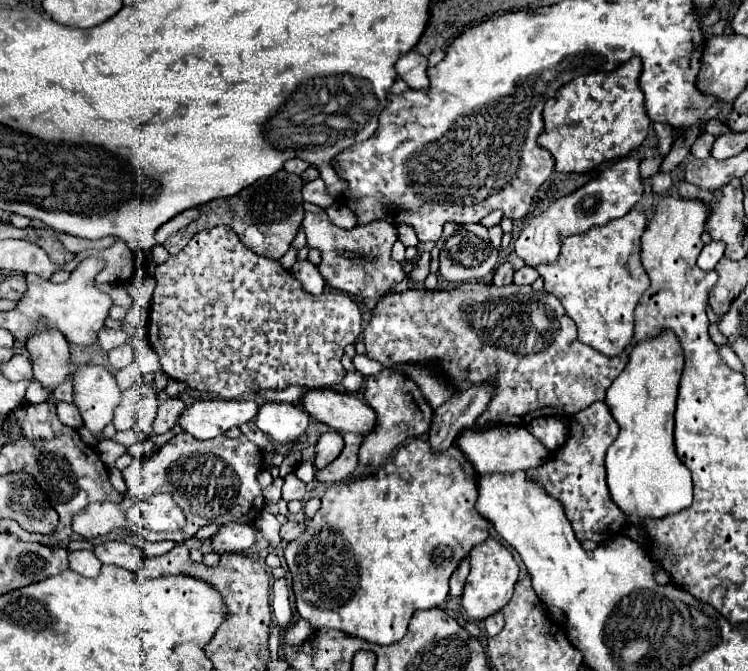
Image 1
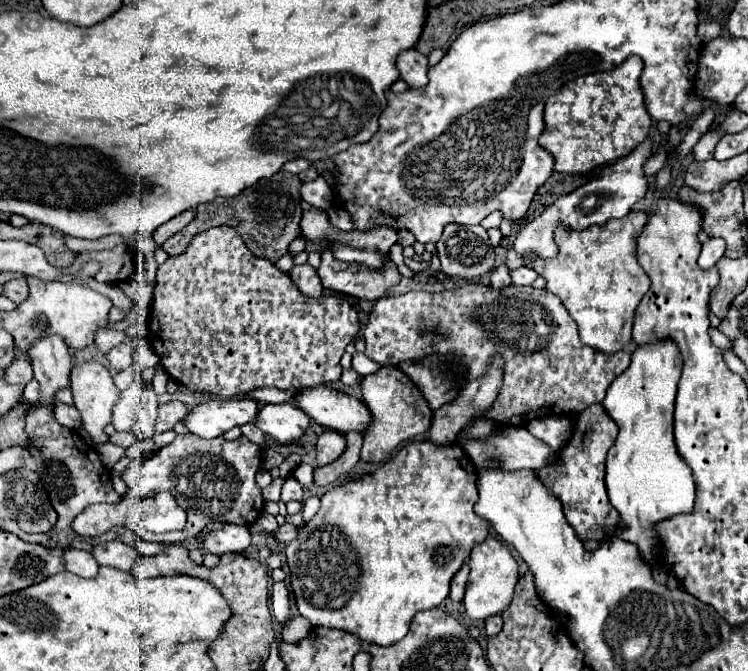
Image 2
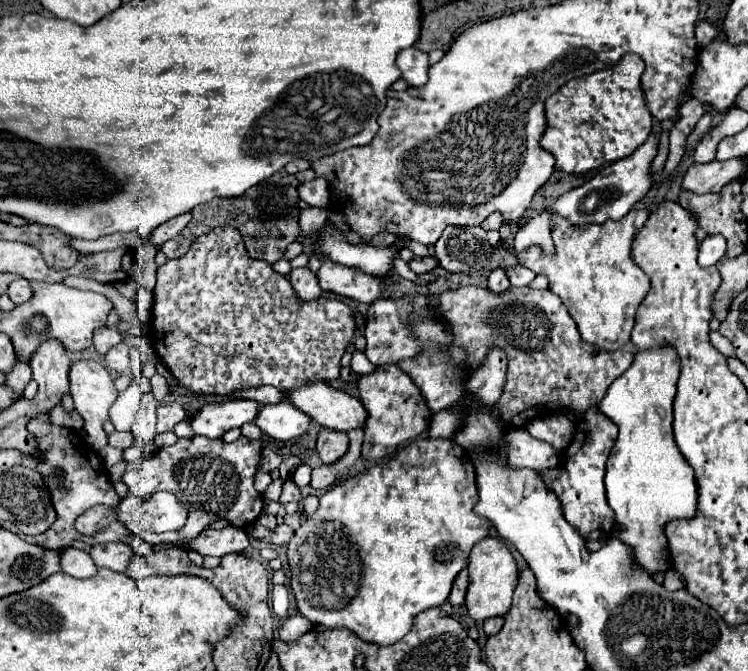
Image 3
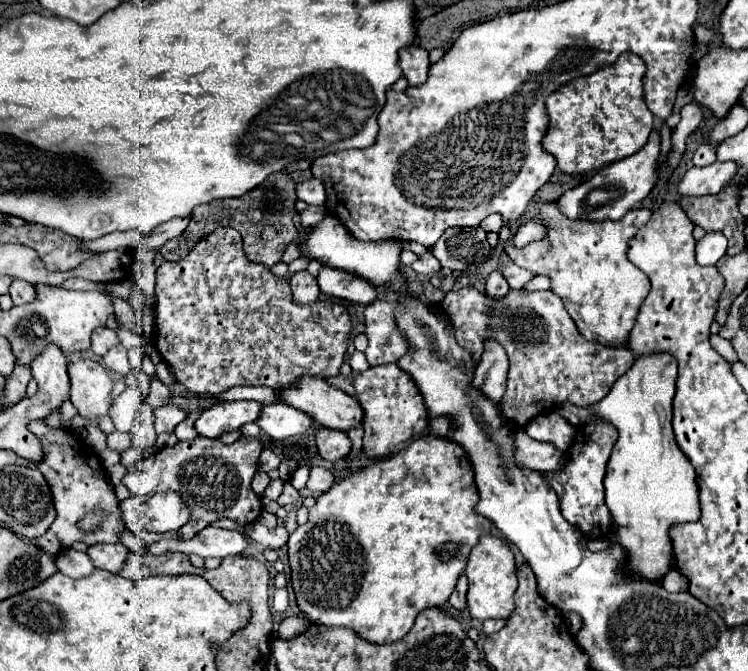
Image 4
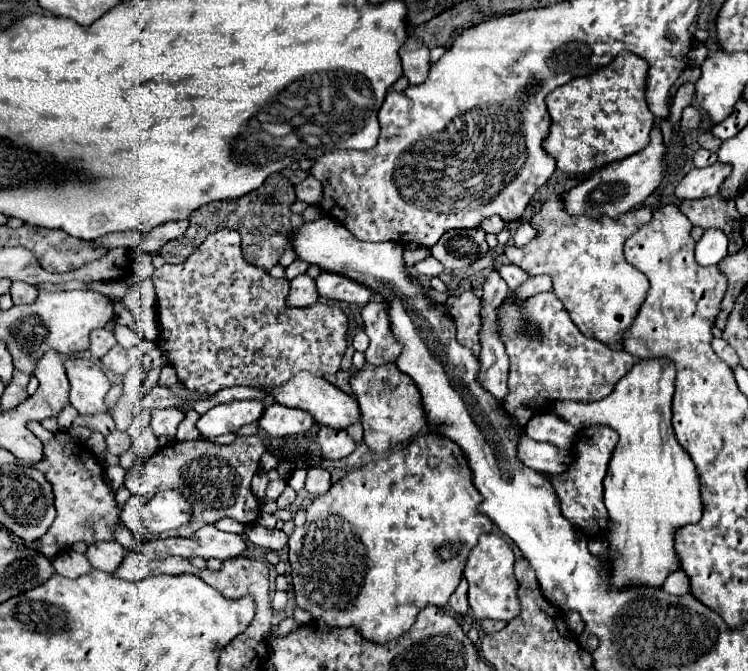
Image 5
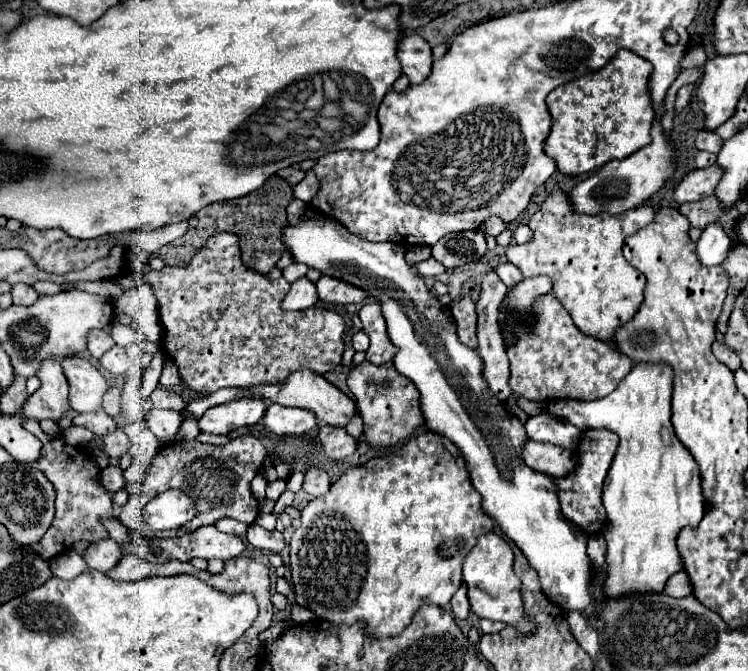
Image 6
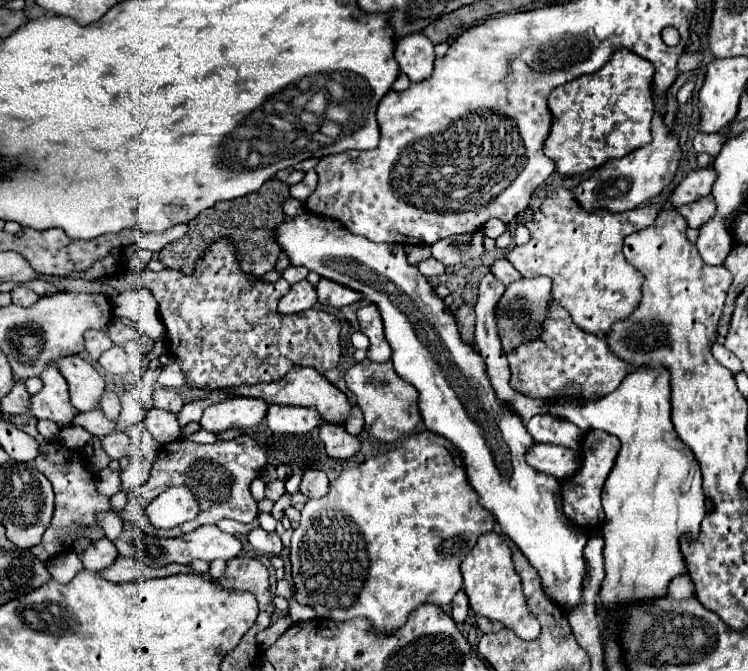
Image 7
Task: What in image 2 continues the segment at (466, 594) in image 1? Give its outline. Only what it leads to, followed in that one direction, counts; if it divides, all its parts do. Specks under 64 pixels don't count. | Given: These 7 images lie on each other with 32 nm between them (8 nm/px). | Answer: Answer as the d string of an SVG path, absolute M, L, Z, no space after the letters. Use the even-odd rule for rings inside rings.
M486 538L482 544L472 548L470 554L470 576L464 594L464 608L472 620L486 620L488 616L500 614L512 600L514 586L518 582L518 564L510 550L496 538Z

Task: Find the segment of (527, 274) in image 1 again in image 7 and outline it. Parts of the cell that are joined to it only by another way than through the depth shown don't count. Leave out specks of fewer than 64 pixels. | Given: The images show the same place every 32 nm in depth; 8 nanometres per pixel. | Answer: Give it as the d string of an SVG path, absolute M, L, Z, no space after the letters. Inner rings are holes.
M498 260L490 270L492 270L494 276L496 276L502 284L506 284L506 286L522 278L522 274L520 274L508 260Z

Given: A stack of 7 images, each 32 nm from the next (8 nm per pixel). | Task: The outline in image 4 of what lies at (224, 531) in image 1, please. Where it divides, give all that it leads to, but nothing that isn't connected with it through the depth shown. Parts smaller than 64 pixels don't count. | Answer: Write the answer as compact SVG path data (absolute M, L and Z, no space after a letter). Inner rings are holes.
M208 526L200 536L194 536L192 540L160 540L156 544L148 546L150 554L164 554L164 552L184 552L184 554L198 554L202 558L216 556L234 556L242 554L248 546L248 540L244 532L238 530L222 530Z

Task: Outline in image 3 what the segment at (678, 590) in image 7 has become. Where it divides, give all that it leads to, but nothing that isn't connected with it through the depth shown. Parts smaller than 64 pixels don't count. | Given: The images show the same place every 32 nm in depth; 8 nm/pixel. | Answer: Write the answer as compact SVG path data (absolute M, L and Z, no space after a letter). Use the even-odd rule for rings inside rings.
M669 569L665 573L665 579L663 586L668 590L668 591L676 591L684 588L684 581L682 578L680 578L680 575L672 569Z

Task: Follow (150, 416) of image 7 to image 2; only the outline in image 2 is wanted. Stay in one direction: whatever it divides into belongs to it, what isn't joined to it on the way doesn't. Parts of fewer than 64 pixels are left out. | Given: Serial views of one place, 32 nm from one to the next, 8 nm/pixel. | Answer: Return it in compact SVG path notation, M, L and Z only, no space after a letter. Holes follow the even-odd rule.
M166 402L158 406L158 420L156 420L156 432L166 432L172 430L176 422L180 422L184 418L186 406L182 402Z

